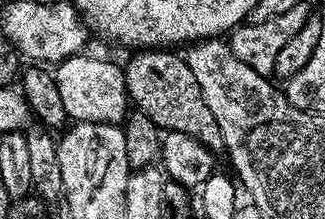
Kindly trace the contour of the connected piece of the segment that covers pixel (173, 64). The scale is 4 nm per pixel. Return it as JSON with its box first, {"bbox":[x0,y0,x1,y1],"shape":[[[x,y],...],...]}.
{"bbox":[125,48,224,152],"shape":[[[143,48],[132,53],[128,62],[125,62],[125,73],[127,75],[127,97],[133,103],[134,109],[145,112],[153,124],[157,124],[160,131],[166,132],[176,130],[185,132],[185,136],[193,136],[205,148],[212,152],[219,152],[224,149],[223,137],[217,128],[217,120],[213,120],[213,112],[209,112],[209,104],[201,96],[201,88],[197,84],[197,76],[193,76],[193,68],[189,68],[186,57],[179,58],[174,49],[171,48]]]}

